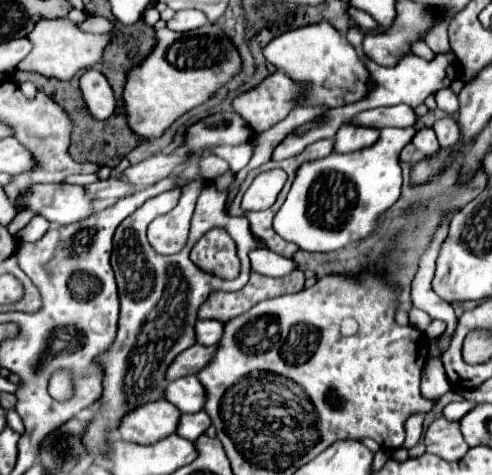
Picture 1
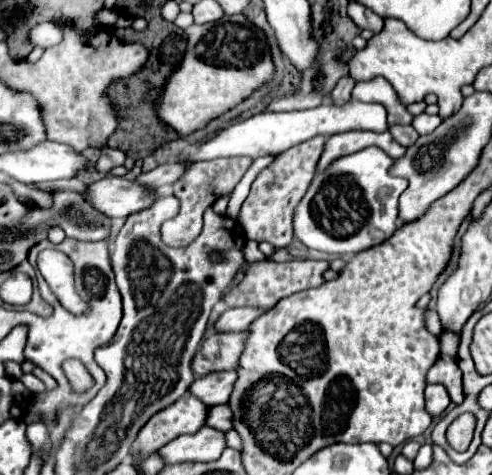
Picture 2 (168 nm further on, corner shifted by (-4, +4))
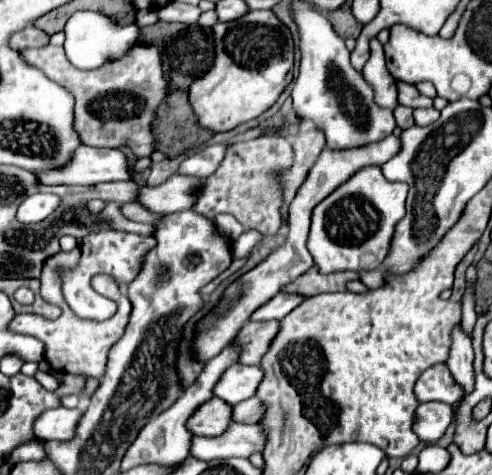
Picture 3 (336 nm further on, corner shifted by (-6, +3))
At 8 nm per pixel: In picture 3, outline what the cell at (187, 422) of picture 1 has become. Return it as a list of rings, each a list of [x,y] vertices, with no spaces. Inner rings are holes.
[[[249,398],[249,400],[233,406],[233,420],[235,422],[255,424],[255,422],[263,420],[263,414],[265,414],[265,408],[263,408],[263,402],[259,402],[259,398]]]

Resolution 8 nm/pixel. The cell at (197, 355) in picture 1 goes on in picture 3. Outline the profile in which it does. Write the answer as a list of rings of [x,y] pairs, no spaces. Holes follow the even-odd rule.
[[[279,320],[271,322],[249,322],[239,332],[239,344],[243,344],[241,362],[243,364],[259,364],[263,358],[263,352],[267,352],[267,346],[271,346],[271,338],[279,332]]]

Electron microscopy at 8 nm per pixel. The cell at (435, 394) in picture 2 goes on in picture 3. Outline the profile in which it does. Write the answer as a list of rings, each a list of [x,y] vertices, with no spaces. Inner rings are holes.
[[[427,402],[415,410],[415,434],[421,442],[437,442],[453,420],[453,408],[441,402]]]

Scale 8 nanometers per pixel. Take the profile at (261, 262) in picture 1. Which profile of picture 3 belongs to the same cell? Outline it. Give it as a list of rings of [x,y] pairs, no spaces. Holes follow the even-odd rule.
[[[247,230],[247,232],[231,246],[231,258],[233,258],[233,260],[245,258],[259,240],[261,240],[261,236],[259,236],[255,230]]]

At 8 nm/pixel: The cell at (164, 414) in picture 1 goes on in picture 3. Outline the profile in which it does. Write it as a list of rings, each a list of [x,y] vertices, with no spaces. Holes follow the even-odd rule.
[[[211,398],[191,416],[187,428],[195,436],[219,436],[227,430],[227,426],[231,426],[231,422],[231,404],[221,398]]]

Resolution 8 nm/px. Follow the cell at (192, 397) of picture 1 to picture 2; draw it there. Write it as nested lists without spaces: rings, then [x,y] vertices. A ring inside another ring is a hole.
[[[221,371],[221,373],[207,373],[205,377],[197,377],[189,387],[189,393],[197,399],[205,401],[205,405],[213,407],[219,403],[227,403],[233,383],[237,379],[235,371]]]

